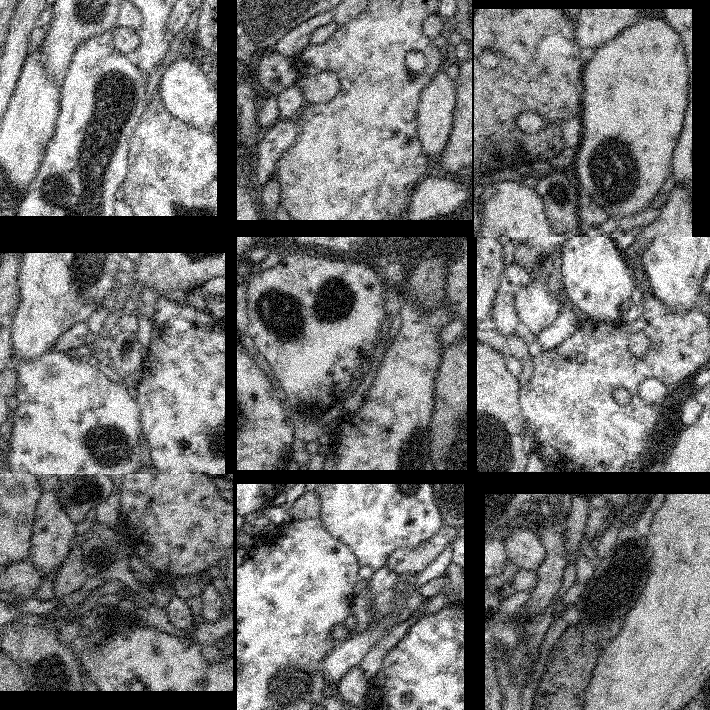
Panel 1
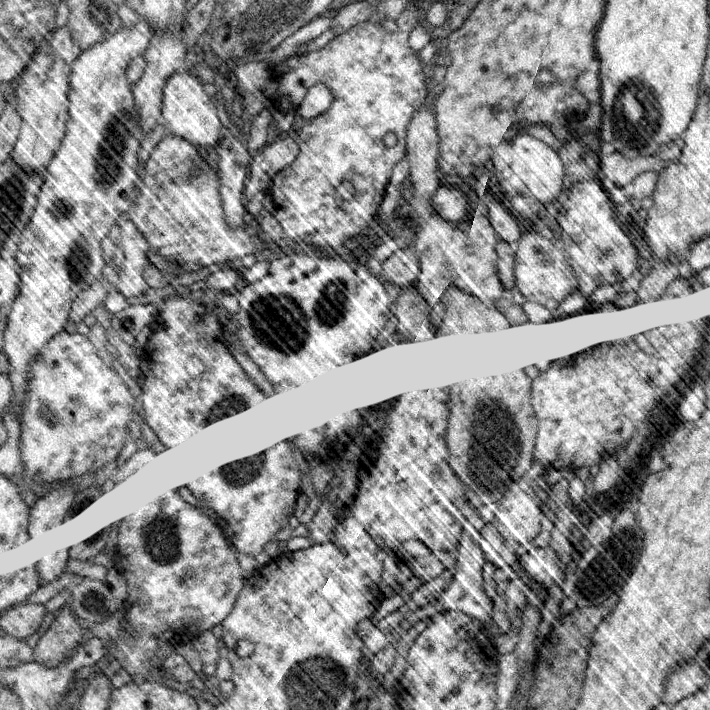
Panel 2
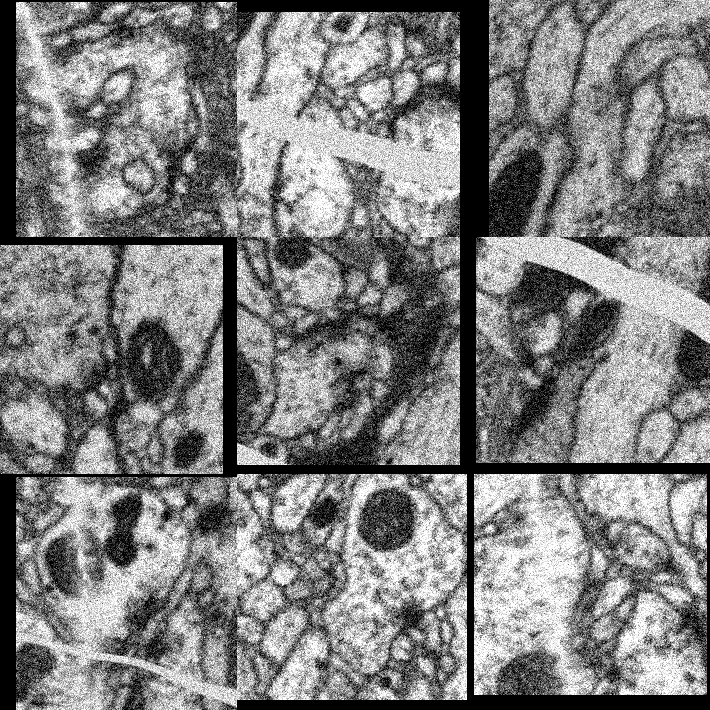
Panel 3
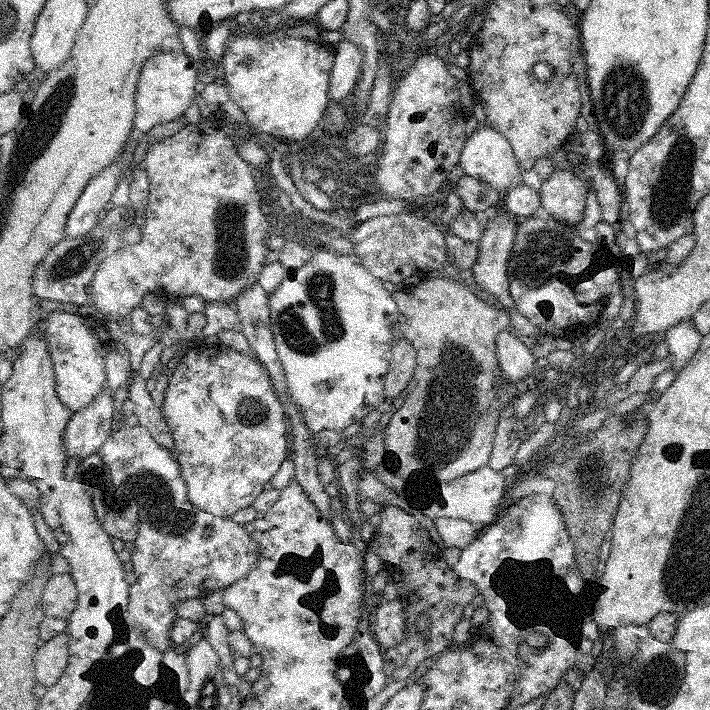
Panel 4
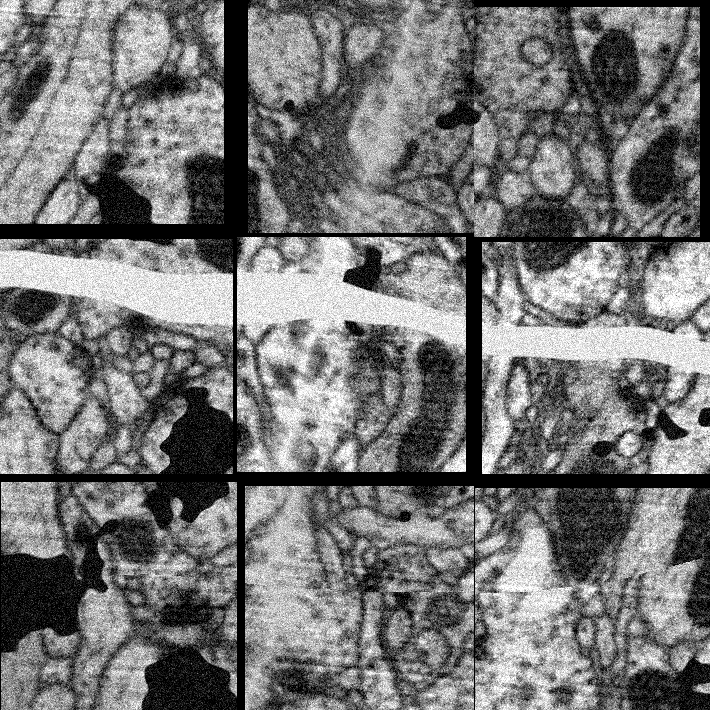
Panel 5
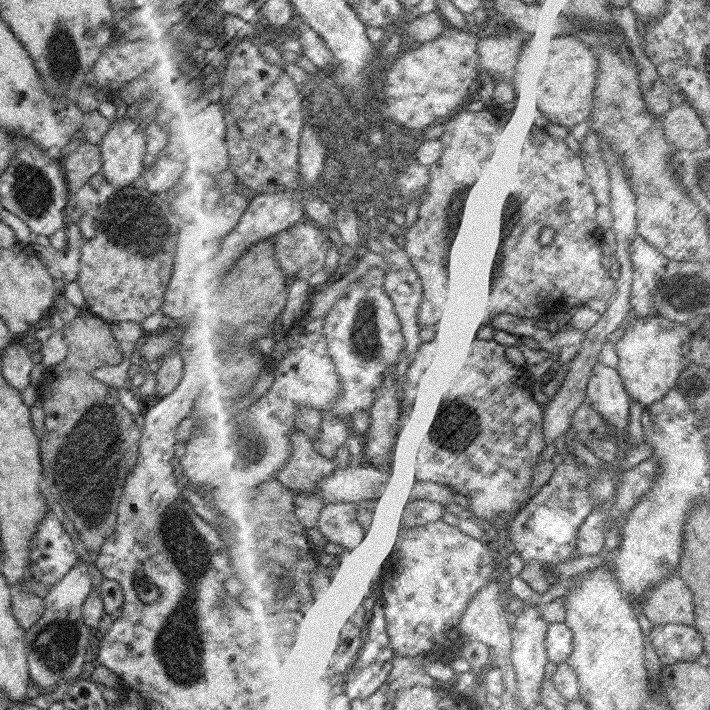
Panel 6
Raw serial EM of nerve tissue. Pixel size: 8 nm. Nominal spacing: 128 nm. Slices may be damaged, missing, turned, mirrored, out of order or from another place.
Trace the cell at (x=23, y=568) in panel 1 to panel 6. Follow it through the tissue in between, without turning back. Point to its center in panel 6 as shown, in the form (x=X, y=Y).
(x=670, y=602)

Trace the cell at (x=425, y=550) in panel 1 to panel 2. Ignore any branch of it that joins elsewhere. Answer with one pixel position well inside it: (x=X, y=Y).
(x=424, y=561)

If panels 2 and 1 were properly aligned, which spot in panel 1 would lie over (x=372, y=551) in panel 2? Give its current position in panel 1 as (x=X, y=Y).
(x=346, y=554)

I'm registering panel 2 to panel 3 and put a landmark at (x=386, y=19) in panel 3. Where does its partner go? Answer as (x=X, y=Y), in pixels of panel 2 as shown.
(x=143, y=250)

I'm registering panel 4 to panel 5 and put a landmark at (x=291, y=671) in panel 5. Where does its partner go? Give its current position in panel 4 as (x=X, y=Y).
(x=280, y=653)

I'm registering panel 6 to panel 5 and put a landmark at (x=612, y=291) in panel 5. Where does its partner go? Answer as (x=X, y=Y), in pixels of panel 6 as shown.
(x=81, y=295)

